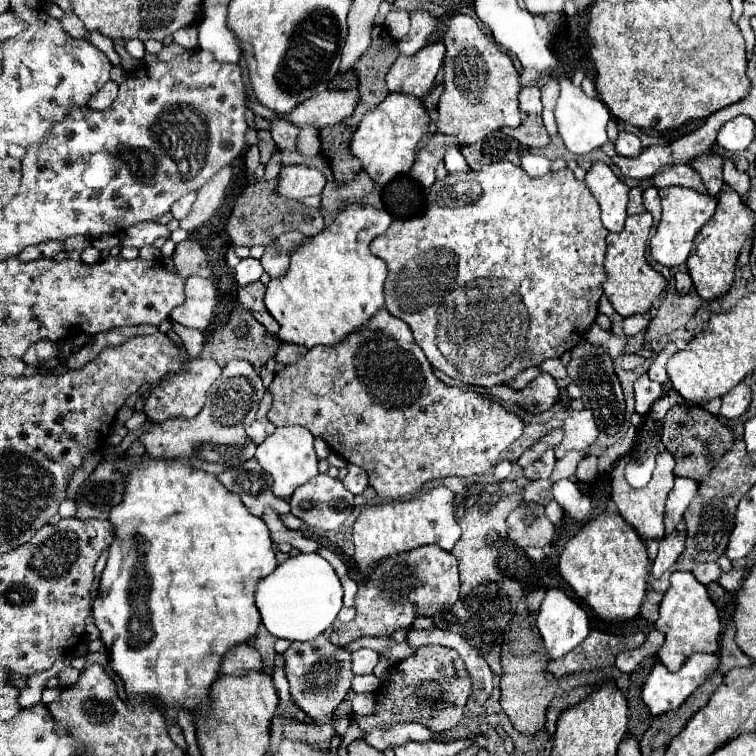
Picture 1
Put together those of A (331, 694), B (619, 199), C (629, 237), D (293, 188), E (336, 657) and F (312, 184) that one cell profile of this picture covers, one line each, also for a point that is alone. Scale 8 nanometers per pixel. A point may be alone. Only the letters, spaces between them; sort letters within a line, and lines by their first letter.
A E
B
C
D F

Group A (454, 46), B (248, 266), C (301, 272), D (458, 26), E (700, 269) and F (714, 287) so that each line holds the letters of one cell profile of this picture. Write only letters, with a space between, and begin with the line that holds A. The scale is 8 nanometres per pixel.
A D
B
C
E F

